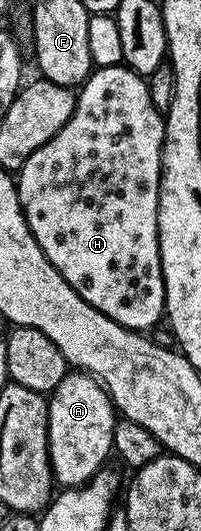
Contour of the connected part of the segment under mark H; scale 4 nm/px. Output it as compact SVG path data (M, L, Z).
M125 64L113 65L112 67L104 67L103 69L95 68L90 76L82 82L76 93L74 110L68 119L68 123L64 123L64 127L60 127L60 131L56 135L52 135L52 139L48 139L48 143L44 143L36 151L32 151L32 155L22 164L22 168L17 170L16 184L18 186L18 198L20 199L20 207L24 219L28 223L28 227L32 231L32 235L36 239L36 243L40 247L40 251L44 251L44 255L52 263L52 267L56 267L56 271L60 271L60 275L64 275L66 282L71 285L78 294L80 294L89 305L96 307L96 311L100 311L104 315L108 315L108 319L112 319L116 323L123 325L125 329L135 331L150 331L154 324L162 317L162 312L168 309L166 304L166 284L162 278L162 260L160 259L160 247L158 246L158 196L160 195L160 187L162 186L162 144L166 142L166 122L164 120L163 110L157 109L152 103L152 95L150 94L150 86L147 78L133 73L132 70L126 68Z

